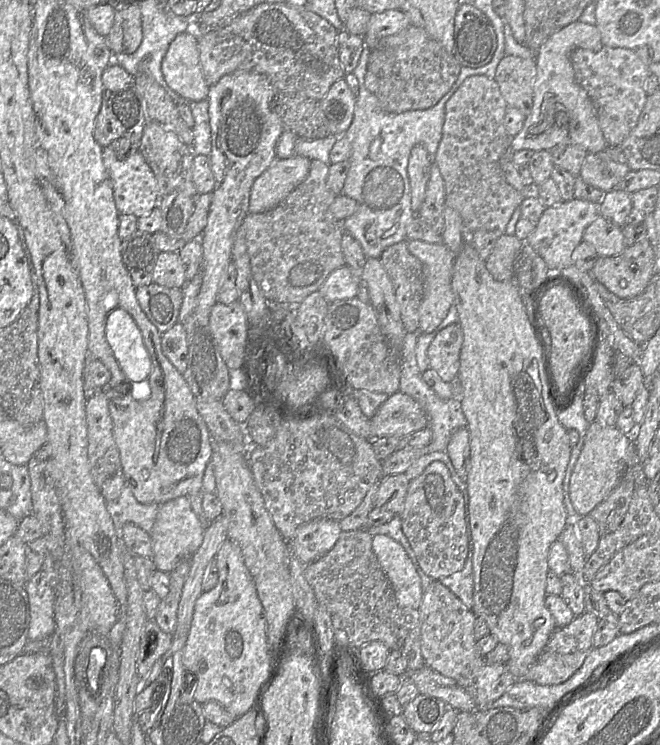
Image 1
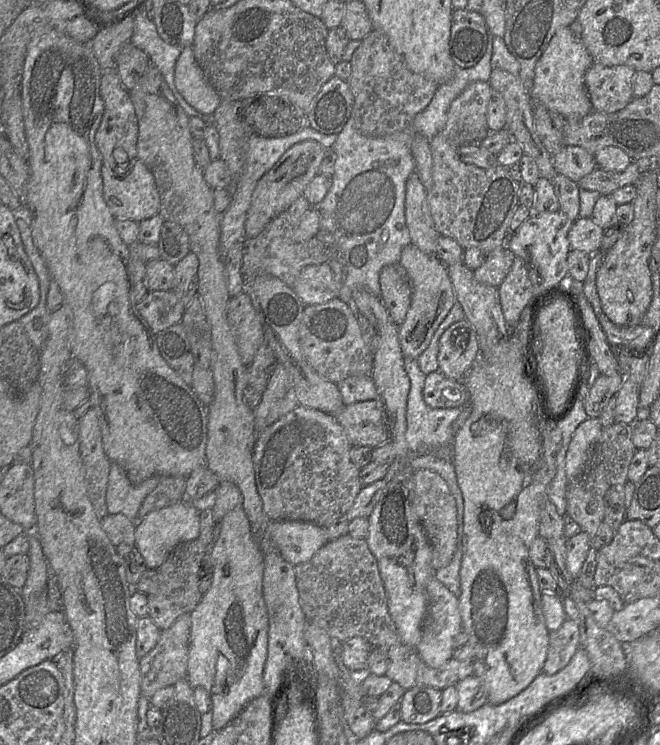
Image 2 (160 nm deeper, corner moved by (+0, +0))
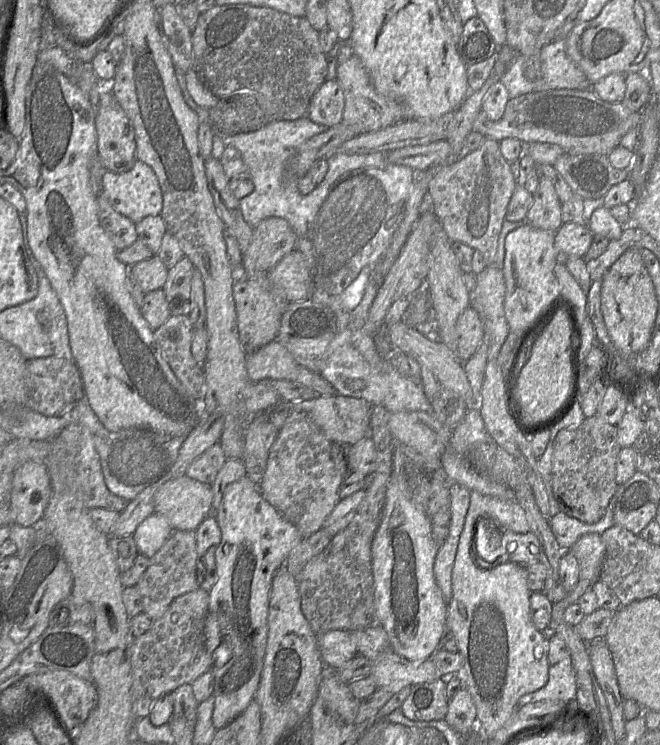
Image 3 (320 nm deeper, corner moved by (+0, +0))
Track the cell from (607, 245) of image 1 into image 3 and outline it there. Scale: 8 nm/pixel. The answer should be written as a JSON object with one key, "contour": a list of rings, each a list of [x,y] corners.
{"contour":[[[563,222],[554,233],[554,245],[562,258],[583,257],[591,245],[593,236],[586,224]]]}

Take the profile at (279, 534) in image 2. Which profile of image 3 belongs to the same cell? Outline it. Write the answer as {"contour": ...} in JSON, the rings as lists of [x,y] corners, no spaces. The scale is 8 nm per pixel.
{"contour":[[[246,475],[225,488],[218,509],[214,510],[221,530],[221,541],[215,550],[217,580],[209,591],[208,612],[204,625],[205,646],[210,657],[214,677],[214,709],[212,723],[221,729],[237,718],[255,698],[264,664],[268,637],[268,609],[272,579],[281,565],[285,565],[291,550],[303,536],[261,494]]]}

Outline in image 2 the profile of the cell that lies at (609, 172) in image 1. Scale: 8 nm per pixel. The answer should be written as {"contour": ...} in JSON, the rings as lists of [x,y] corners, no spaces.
{"contour":[[[566,145],[552,157],[552,163],[557,173],[563,174],[575,182],[592,172],[597,163],[593,154],[585,148]]]}

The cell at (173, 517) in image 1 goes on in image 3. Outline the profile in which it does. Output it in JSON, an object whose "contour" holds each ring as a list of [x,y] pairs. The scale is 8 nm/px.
{"contour":[[[154,512],[138,525],[132,537],[139,553],[150,558],[161,548],[173,530],[177,529],[173,529],[165,516]]]}

